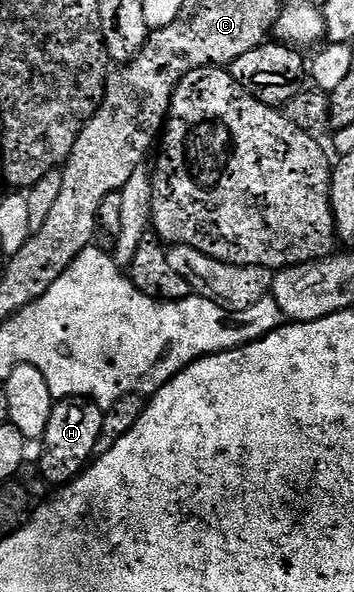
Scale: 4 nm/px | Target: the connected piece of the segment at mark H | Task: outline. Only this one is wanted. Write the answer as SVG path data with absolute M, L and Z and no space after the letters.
M63 397L55 400L52 419L48 419L48 427L40 438L42 458L38 461L38 469L48 484L53 487L69 485L85 471L94 457L93 448L100 438L103 416L103 406L89 397Z

